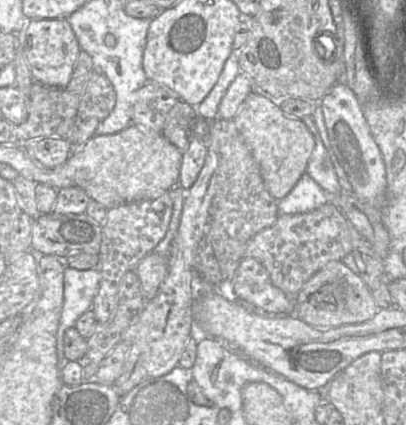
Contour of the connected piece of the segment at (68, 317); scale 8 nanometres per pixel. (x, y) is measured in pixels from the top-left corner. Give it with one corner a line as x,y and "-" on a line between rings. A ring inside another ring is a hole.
65,265
64,268
64,302
57,331
58,368
69,362
64,355
64,334
74,327
78,318
90,310
98,293
101,273
98,268
77,270

